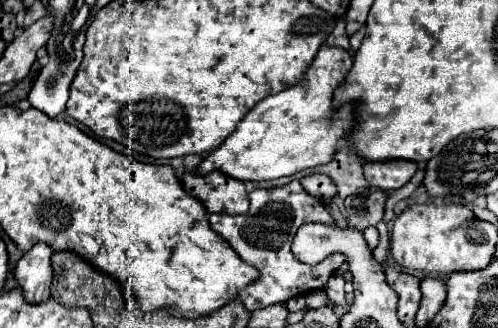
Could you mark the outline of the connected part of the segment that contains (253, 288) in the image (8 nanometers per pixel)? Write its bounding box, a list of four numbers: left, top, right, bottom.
[210,181,344,311]

